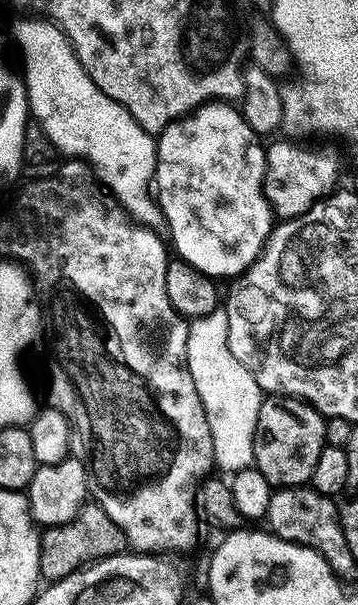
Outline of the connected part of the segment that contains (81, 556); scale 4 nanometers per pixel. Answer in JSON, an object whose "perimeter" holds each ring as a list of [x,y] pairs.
{"perimeter":[[[87,502],[71,518],[71,522],[45,528],[41,532],[41,545],[39,546],[39,570],[42,581],[52,582],[62,580],[84,568],[86,564],[94,564],[108,556],[119,556],[126,551],[127,545],[123,530],[107,518],[107,514],[96,502]]]}

